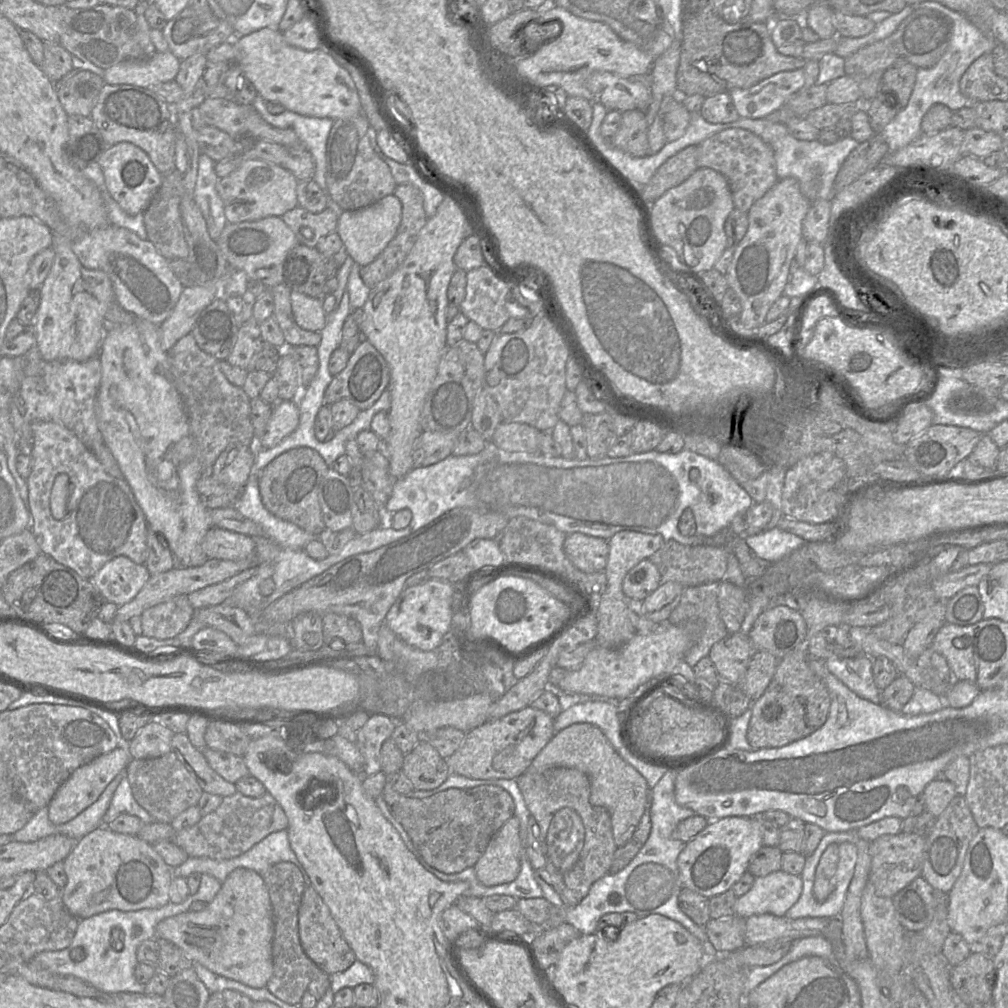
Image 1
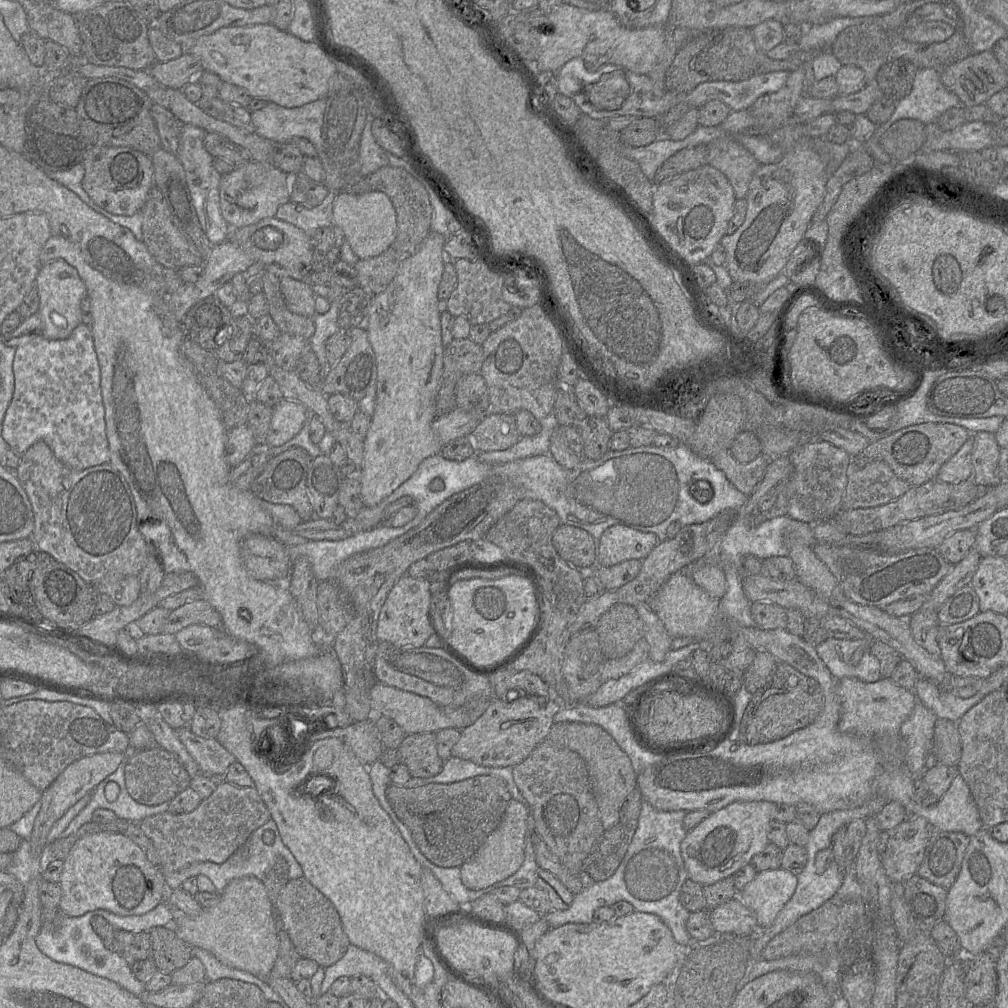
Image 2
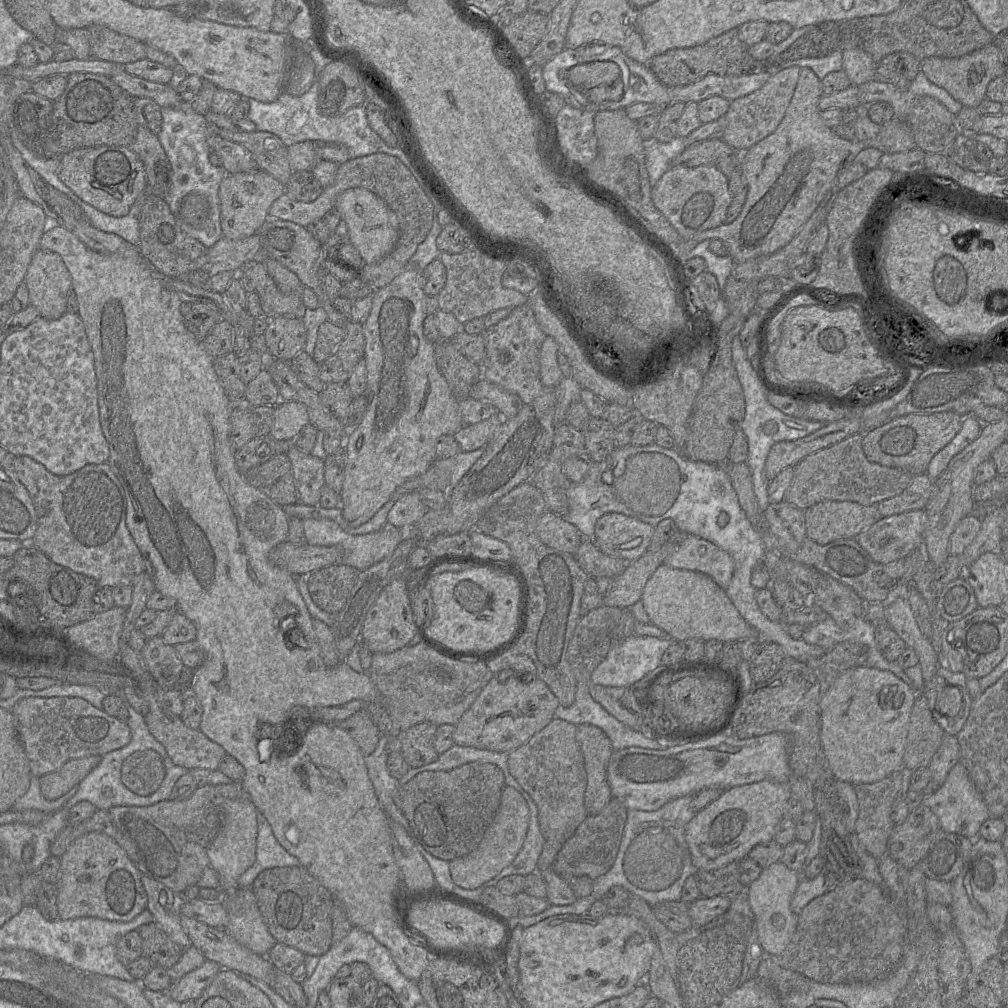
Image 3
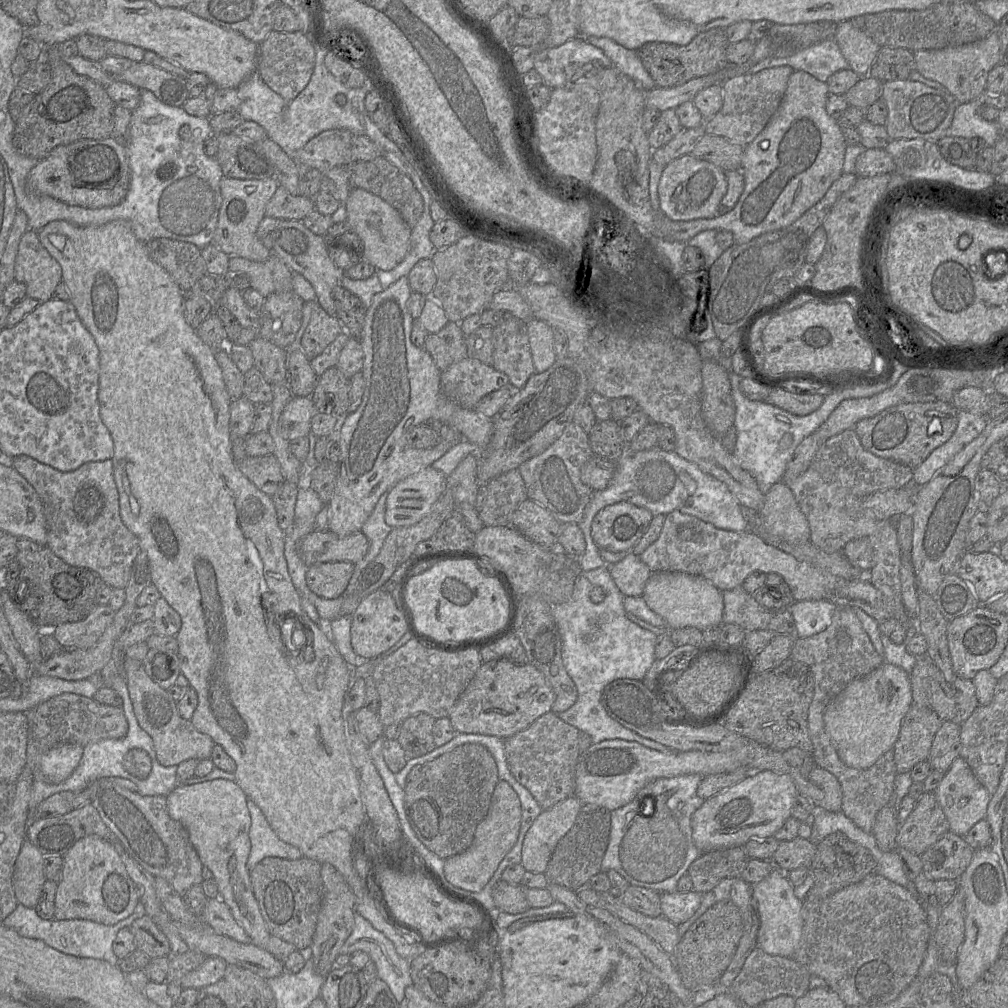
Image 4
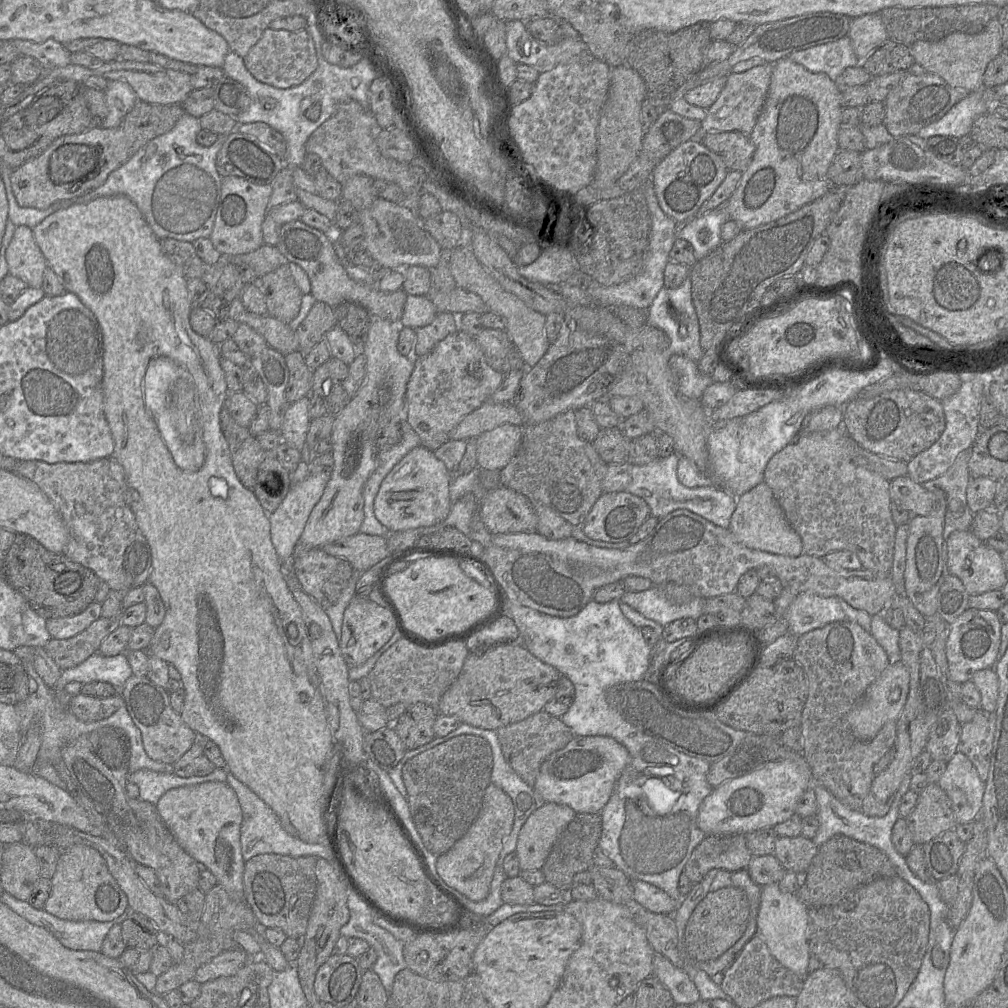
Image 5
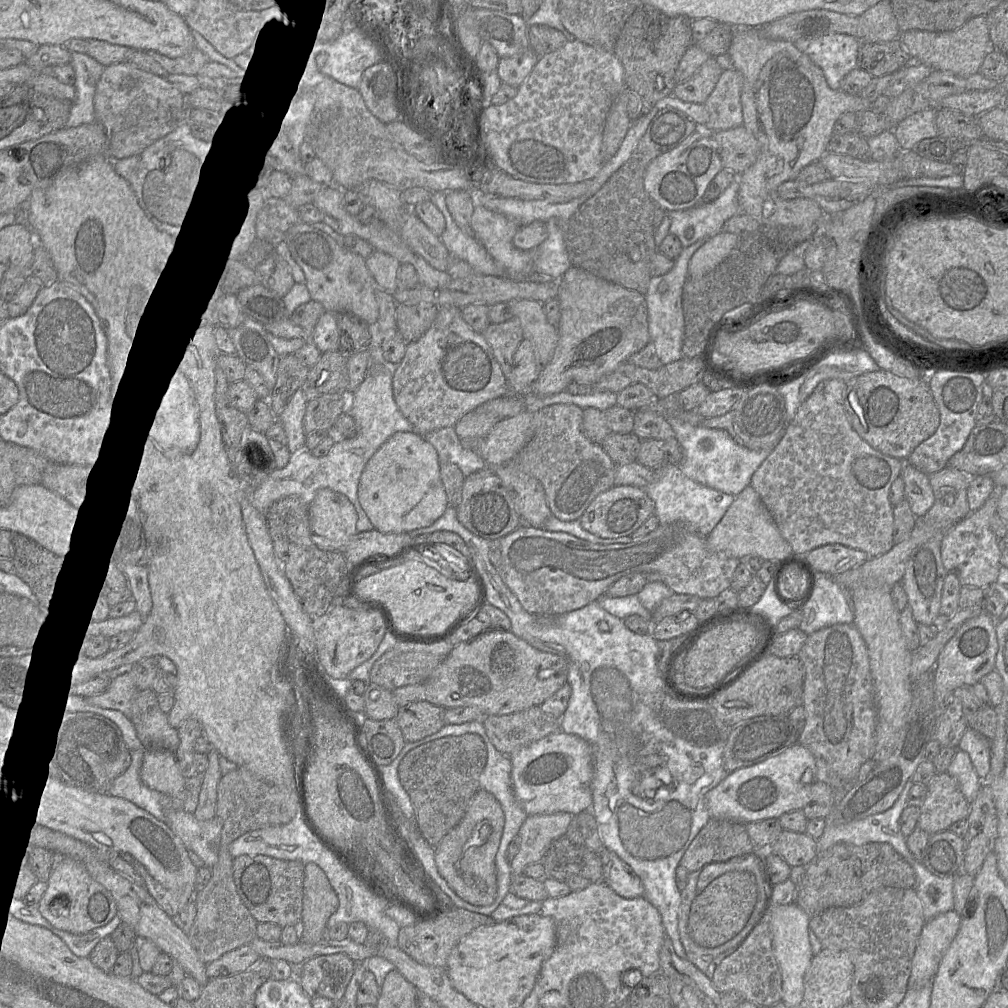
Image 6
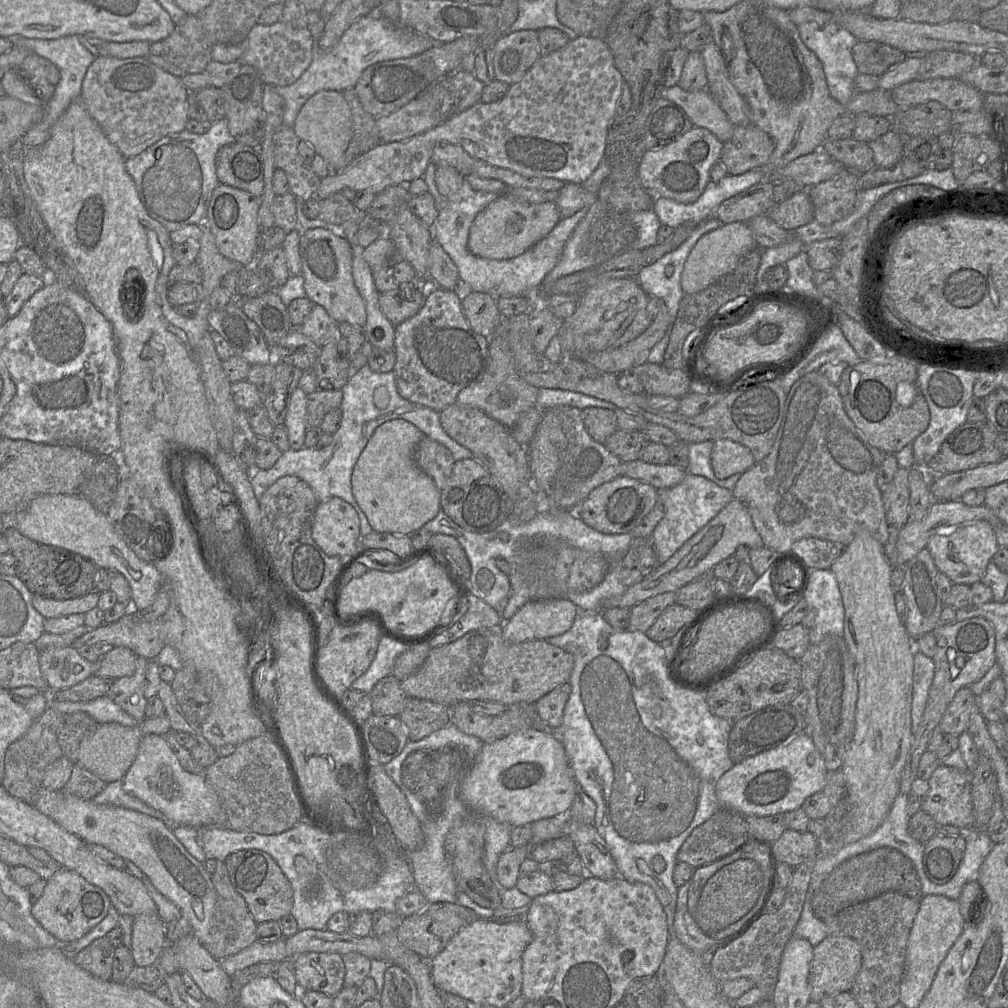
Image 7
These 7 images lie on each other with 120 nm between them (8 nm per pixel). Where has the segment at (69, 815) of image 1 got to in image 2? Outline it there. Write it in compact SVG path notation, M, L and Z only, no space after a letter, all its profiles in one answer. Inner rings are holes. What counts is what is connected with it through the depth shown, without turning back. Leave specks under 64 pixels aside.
M105 752L80 758L68 765L42 792L41 810L29 839L32 856L40 858L53 825L80 799L89 795L106 777L114 773L124 757L123 752Z

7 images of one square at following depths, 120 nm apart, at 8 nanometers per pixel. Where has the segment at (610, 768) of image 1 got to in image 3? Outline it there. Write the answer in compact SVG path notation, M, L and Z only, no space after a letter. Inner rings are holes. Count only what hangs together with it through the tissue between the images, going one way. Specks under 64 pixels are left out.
M592 724L577 725L576 740L583 754L587 774L585 808L588 815L596 815L612 798L607 767L614 749L605 732Z

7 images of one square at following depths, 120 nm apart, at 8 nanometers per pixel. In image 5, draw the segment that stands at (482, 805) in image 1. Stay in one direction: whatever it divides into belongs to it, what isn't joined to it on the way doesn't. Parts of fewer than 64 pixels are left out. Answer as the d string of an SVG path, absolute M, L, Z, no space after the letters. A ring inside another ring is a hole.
M451 732L447 735L447 741L414 756L404 765L402 777L410 813L422 842L432 857L439 857L448 852L476 819L485 790L491 783L492 764L491 746L484 738L471 733L456 736L456 732Z

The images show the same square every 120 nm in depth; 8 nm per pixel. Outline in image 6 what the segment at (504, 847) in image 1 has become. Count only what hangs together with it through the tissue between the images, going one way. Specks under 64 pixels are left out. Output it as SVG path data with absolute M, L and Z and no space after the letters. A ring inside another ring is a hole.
M479 789L472 797L461 821L435 847L435 863L440 876L464 901L475 906L491 905L497 895L495 857L505 816L493 794Z

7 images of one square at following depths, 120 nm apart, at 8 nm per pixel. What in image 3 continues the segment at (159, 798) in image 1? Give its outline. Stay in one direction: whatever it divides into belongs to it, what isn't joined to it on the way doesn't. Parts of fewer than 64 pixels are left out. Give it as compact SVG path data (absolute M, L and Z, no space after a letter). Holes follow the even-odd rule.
M153 750L136 751L125 759L121 769L123 784L139 796L150 796L161 785L165 767L161 756Z

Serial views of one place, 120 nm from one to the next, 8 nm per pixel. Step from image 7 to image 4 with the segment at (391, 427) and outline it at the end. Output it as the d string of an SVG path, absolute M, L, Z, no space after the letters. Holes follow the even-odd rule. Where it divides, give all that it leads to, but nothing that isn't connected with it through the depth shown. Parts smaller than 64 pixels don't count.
M432 466L399 481L387 492L386 523L401 527L419 522L445 491L446 482L447 477Z

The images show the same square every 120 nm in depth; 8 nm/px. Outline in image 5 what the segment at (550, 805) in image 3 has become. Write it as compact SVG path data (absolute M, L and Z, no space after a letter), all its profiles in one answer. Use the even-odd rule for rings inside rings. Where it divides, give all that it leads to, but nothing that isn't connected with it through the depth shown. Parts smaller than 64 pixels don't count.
M545 711L496 730L504 758L520 778L533 787L543 761L564 748L574 737L572 730L560 719Z

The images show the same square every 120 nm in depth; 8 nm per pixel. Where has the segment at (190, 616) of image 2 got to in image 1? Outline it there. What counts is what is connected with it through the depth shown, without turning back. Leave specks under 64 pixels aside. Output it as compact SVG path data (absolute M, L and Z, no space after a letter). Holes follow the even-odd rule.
M225 603L196 609L193 618L205 627L224 632L238 645L256 634L250 616L242 609Z

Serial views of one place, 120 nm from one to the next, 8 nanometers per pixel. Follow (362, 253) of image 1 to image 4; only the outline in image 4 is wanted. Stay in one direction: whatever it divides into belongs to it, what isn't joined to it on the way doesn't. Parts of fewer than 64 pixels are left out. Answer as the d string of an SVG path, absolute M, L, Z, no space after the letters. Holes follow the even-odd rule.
M353 188L342 205L341 215L363 243L362 259L373 265L376 271L392 270L407 255L412 228L394 207L379 196L361 188Z

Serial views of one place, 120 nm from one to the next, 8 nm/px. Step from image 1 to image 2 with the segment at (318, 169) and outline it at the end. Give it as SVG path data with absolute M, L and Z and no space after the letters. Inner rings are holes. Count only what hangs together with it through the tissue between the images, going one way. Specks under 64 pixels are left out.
M325 99L303 106L286 108L273 102L251 113L255 133L276 143L296 138L311 139L322 133Z

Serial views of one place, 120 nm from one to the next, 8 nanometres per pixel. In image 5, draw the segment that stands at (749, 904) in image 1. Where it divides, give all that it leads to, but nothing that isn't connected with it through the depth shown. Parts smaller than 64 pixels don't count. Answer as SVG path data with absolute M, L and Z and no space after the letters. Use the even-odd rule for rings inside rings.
M778 883L762 887L757 917L757 935L763 939L770 954L780 964L799 976L805 977L808 974L811 955L808 945L808 909L797 894L783 892Z

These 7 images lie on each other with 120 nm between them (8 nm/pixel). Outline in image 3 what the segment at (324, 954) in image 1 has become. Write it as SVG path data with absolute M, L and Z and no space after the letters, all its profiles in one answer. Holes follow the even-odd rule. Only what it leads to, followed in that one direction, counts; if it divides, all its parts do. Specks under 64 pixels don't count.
M299 865L266 869L256 877L252 889L264 922L277 942L305 955L320 957L329 951L333 944L333 897L306 868Z

